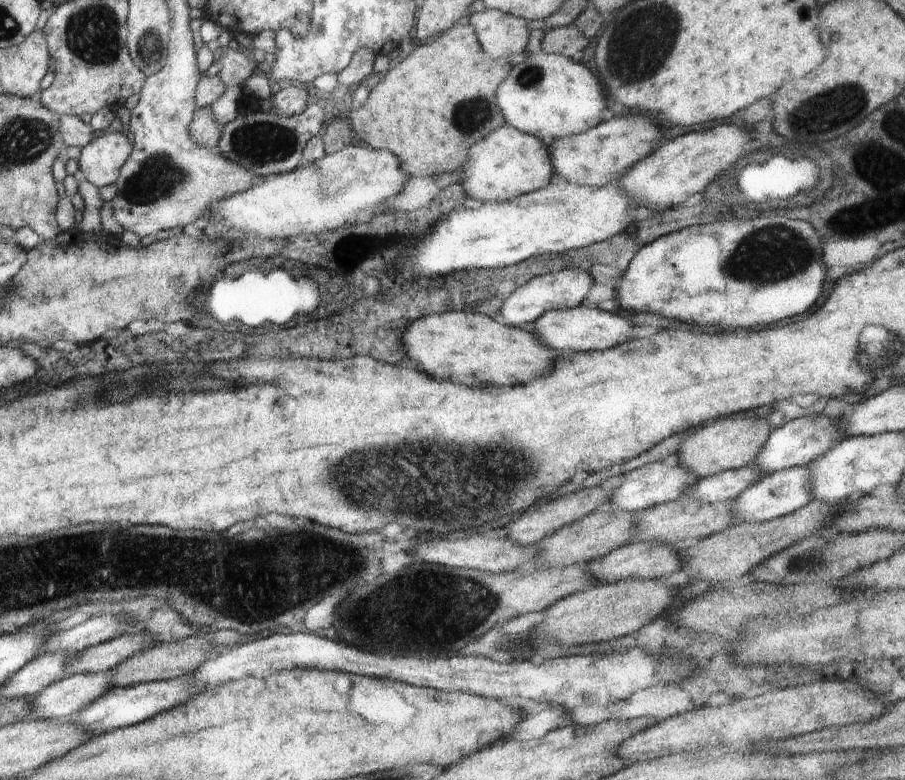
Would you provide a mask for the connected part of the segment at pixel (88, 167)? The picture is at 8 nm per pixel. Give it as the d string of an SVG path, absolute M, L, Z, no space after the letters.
M104 134L92 138L92 142L82 147L79 176L96 187L114 184L131 153L133 144L124 134Z

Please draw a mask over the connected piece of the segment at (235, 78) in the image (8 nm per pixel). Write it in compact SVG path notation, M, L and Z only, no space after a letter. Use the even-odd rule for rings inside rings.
M232 48L218 51L216 61L221 65L216 77L226 86L238 84L243 87L244 82L255 73L256 62L251 56Z

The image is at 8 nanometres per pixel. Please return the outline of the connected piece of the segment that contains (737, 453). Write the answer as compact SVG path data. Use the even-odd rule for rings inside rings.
M730 416L720 418L714 424L696 430L696 432L682 438L678 452L676 452L678 462L682 468L692 472L696 478L754 465L762 446L766 444L767 435L772 430L773 428L770 428L770 424L767 424L764 417L748 418L748 416L742 416L742 418L737 418Z

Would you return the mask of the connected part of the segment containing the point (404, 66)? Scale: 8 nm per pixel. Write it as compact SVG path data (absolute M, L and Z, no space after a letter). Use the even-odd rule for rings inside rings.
M456 23L455 26L452 26L449 30L444 31L431 41L420 44L408 58L401 59L398 63L393 63L387 72L370 81L370 94L366 102L362 106L355 106L350 112L349 117L352 123L352 130L356 138L362 140L368 147L374 150L386 150L390 152L390 154L394 154L394 156L398 158L398 162L400 162L402 174L406 174L406 176L438 177L444 173L455 172L468 160L468 150L470 150L470 146L472 146L474 142L486 138L486 134L490 134L490 132L494 132L496 128L501 128L506 125L504 116L502 116L502 112L498 110L498 104L496 104L496 90L498 90L498 86L508 77L512 69L512 64L516 60L517 59L512 57L498 58L498 60L490 58L480 47L474 28L470 24Z

